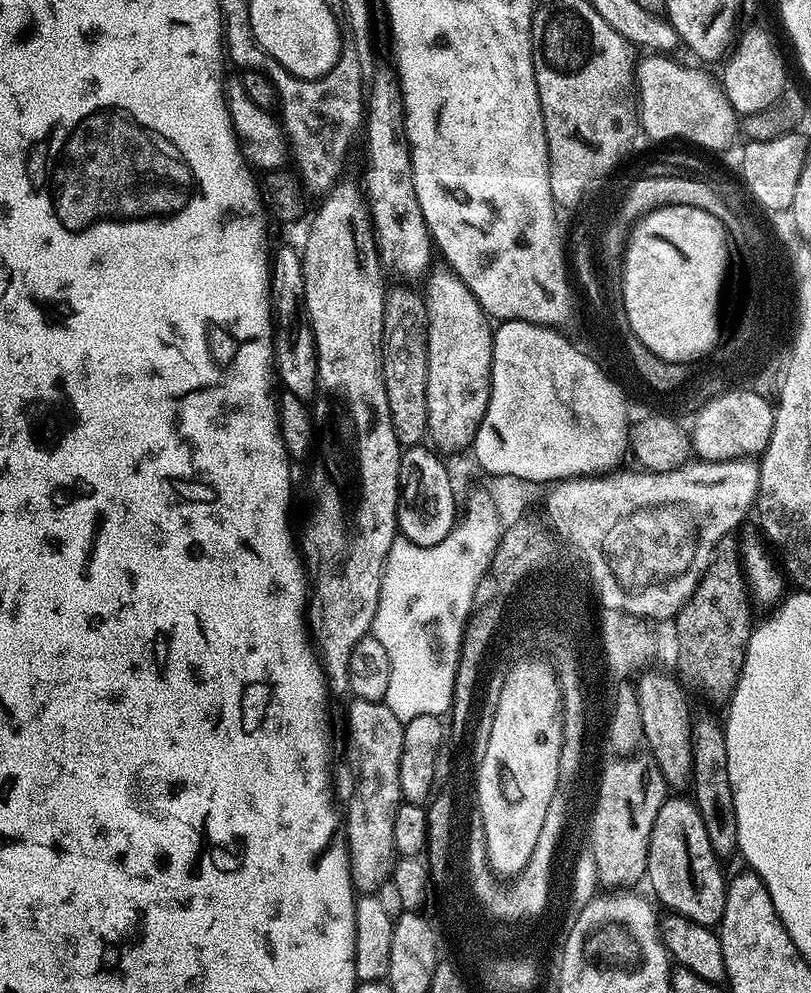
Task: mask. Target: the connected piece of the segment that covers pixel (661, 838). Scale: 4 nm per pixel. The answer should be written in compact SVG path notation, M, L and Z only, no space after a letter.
M673 795L664 801L662 810L658 810L658 818L654 818L654 826L650 834L648 847L648 871L646 884L652 887L651 895L657 901L668 907L669 913L684 916L690 922L701 924L707 928L719 925L728 893L728 880L720 869L721 857L716 855L714 846L710 844L710 837L706 834L706 825L702 823L702 814L698 814L695 803L691 799Z

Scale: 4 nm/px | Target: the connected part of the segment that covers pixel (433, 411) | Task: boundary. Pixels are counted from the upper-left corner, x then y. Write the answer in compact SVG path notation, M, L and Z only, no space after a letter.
M433 271L427 277L428 436L444 448L467 449L475 438L480 420L486 414L491 394L494 328L484 309L476 301L476 295L457 278L455 272L443 271Z

